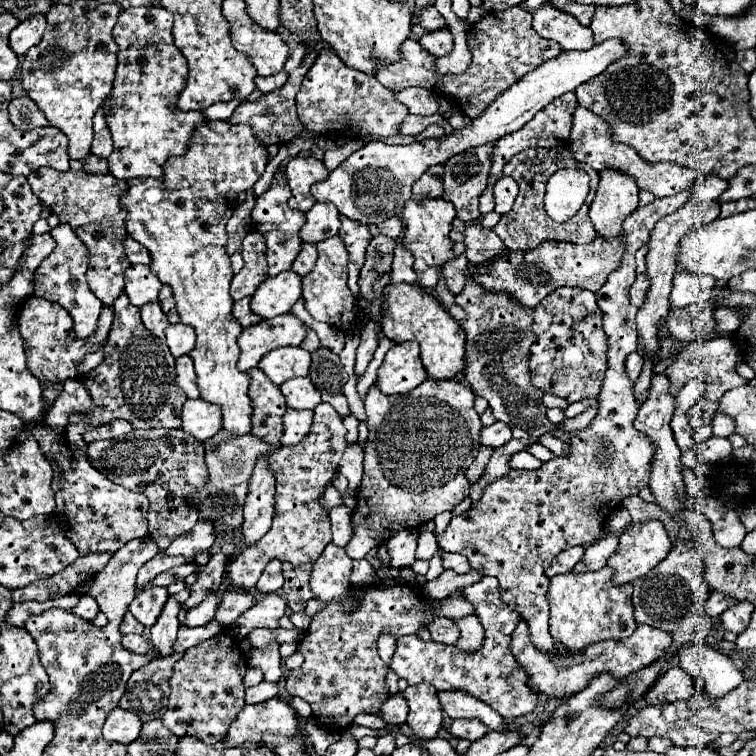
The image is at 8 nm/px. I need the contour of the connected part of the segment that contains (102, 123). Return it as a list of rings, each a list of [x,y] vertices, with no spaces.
[[[102,105],[96,111],[96,117],[94,117],[94,141],[92,141],[92,149],[90,149],[94,155],[104,157],[104,159],[112,153],[112,135],[110,135],[106,115],[104,115],[104,111],[108,111],[108,109],[110,107]]]

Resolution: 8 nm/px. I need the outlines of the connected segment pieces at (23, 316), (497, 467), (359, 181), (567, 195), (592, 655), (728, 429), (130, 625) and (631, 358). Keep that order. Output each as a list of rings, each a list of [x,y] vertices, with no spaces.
[[[28,297],[24,301],[24,307],[18,317],[18,329],[24,339],[24,351],[26,351],[26,363],[28,371],[40,379],[40,383],[64,383],[66,379],[78,379],[78,363],[82,363],[86,353],[96,351],[96,347],[102,347],[108,341],[110,325],[114,321],[112,307],[104,307],[98,319],[96,331],[88,339],[76,339],[76,333],[72,331],[72,317],[68,311],[64,311],[60,305],[40,299],[40,297]]]
[[[472,267],[472,273],[466,277],[464,291],[454,299],[456,305],[466,311],[466,321],[462,323],[462,329],[466,333],[464,379],[470,383],[476,395],[484,397],[490,403],[494,417],[498,421],[504,421],[512,429],[512,439],[506,445],[494,449],[484,475],[470,485],[470,499],[472,503],[478,503],[484,487],[510,471],[512,455],[526,451],[532,443],[538,443],[538,439],[552,429],[552,423],[548,421],[546,407],[542,405],[544,391],[532,387],[532,373],[528,371],[528,351],[536,341],[536,335],[532,331],[534,309],[520,307],[520,303],[516,303],[516,299],[512,299],[512,295],[508,295],[506,291],[484,291],[484,287],[474,281],[474,275],[484,275],[484,271],[480,271],[480,267]]]
[[[608,39],[604,43],[594,45],[588,51],[562,51],[556,59],[542,63],[536,71],[530,71],[514,83],[504,95],[500,95],[484,115],[470,121],[462,129],[456,129],[442,139],[424,139],[422,143],[412,145],[386,145],[386,143],[366,143],[362,149],[352,153],[338,169],[330,171],[326,181],[312,185],[312,195],[320,203],[334,203],[338,213],[358,221],[362,225],[382,223],[390,217],[400,217],[404,203],[410,199],[410,191],[414,181],[432,165],[444,165],[456,153],[486,145],[496,141],[516,129],[522,129],[540,109],[544,109],[552,99],[562,93],[574,91],[578,85],[600,75],[608,65],[626,55],[626,45],[620,39]]]
[[[556,171],[546,184],[544,208],[554,221],[566,221],[576,213],[588,195],[590,177],[586,171]]]
[[[520,617],[518,627],[514,629],[514,635],[510,641],[510,651],[514,653],[520,667],[526,671],[528,685],[532,687],[532,691],[544,693],[544,695],[556,697],[556,699],[566,699],[566,697],[576,695],[580,689],[588,687],[586,683],[590,683],[600,673],[610,673],[614,679],[622,679],[626,675],[630,675],[632,671],[638,671],[638,669],[654,663],[656,659],[660,659],[664,655],[664,651],[670,645],[672,645],[670,633],[654,629],[650,625],[638,625],[634,635],[630,635],[626,639],[608,639],[608,641],[592,643],[592,647],[586,647],[586,651],[574,653],[574,651],[560,647],[560,643],[558,643],[552,653],[544,653],[544,651],[536,649],[536,645],[532,645],[528,623],[524,623],[524,619]]]
[[[718,413],[714,417],[714,423],[712,423],[712,429],[714,429],[714,435],[720,435],[720,437],[728,437],[732,435],[732,429],[734,429],[734,421],[724,415],[724,413]]]
[[[126,613],[124,615],[124,621],[122,621],[122,625],[120,625],[120,631],[126,635],[126,633],[144,633],[144,625],[140,625],[134,617],[132,617],[132,613]]]
[[[630,353],[628,355],[628,359],[626,359],[626,371],[628,371],[628,377],[632,379],[632,381],[636,381],[638,379],[638,375],[640,375],[640,369],[642,369],[642,357],[638,355],[638,353]]]

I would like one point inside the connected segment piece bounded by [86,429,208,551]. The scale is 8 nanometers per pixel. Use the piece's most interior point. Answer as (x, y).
(167, 465)

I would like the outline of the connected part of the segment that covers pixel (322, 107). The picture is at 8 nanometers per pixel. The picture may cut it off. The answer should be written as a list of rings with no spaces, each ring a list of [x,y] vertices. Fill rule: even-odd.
[[[322,51],[296,93],[296,111],[304,127],[328,139],[362,135],[390,137],[398,135],[398,127],[408,115],[406,107],[394,99],[394,93],[380,85],[374,75],[360,73],[344,65],[334,51]]]

